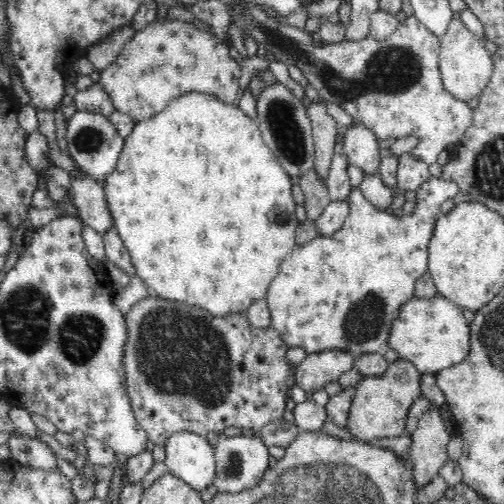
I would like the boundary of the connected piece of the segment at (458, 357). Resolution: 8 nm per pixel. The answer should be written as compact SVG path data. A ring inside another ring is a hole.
M440 294L429 299L414 296L398 308L397 318L390 324L388 346L394 349L401 359L412 362L420 374L436 376L442 370L455 366L469 354L469 322L464 315L464 309Z

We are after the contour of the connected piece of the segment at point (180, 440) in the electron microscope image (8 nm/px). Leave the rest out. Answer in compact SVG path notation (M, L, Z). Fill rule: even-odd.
M178 431L164 444L166 459L163 461L174 477L181 478L190 489L204 490L213 484L217 468L215 467L215 455L212 446L206 437L190 431Z

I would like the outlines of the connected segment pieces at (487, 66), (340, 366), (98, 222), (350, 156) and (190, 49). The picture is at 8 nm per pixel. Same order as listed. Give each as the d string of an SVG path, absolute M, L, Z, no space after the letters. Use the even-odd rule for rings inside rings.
M452 19L447 31L439 37L439 73L441 84L454 97L474 103L490 82L493 66L491 55L484 49L482 40L472 33L459 19Z
M318 351L302 360L296 369L296 385L306 394L321 391L328 382L336 382L345 371L353 369L355 357L347 351Z
M85 171L71 175L72 202L77 208L81 224L88 224L104 235L113 228L113 218L105 200L104 182L92 178Z
M355 121L342 133L340 146L349 164L361 168L364 175L377 172L381 162L378 138L369 128Z
M172 18L157 19L136 31L124 45L118 58L101 73L99 84L109 94L115 110L127 114L138 123L148 115L164 110L172 99L183 94L209 94L222 102L233 103L238 96L241 66L231 57L228 46L222 43L212 32L202 32L195 25Z

